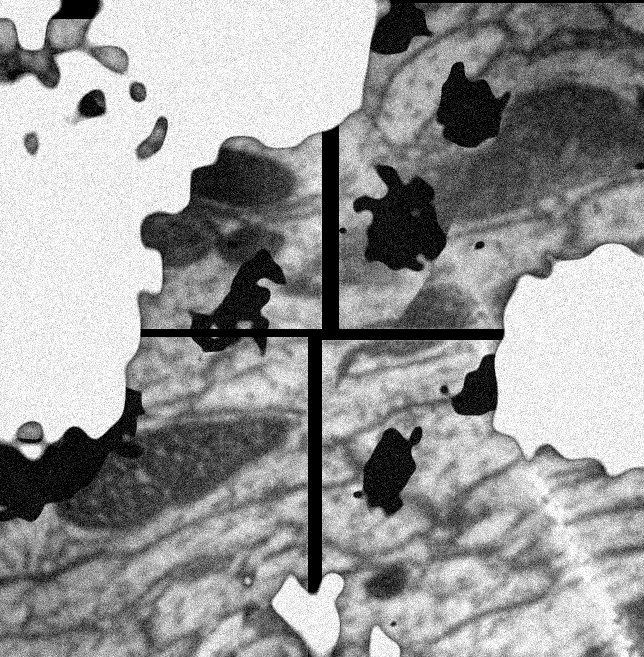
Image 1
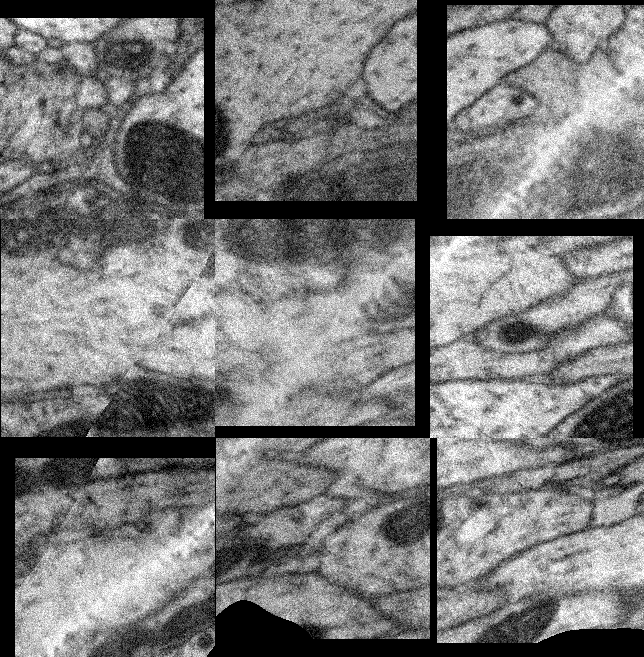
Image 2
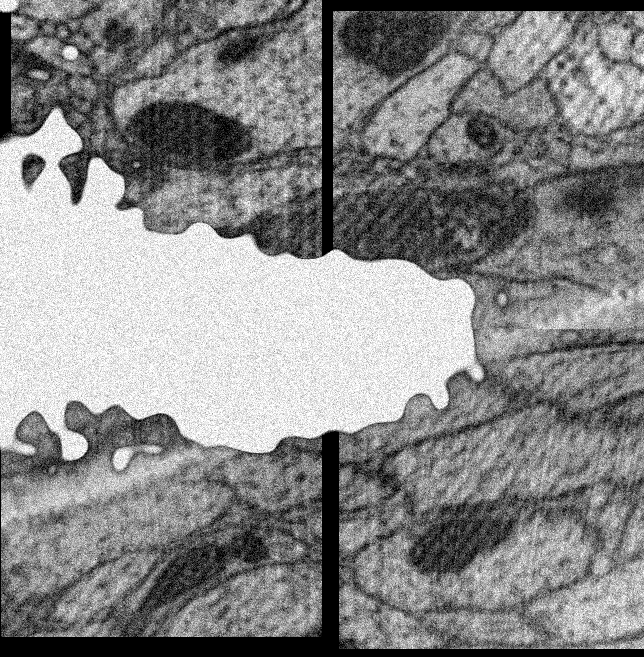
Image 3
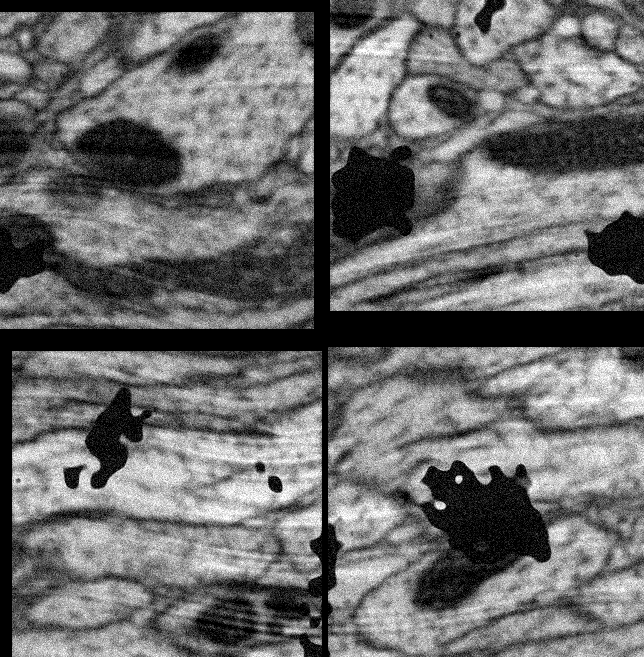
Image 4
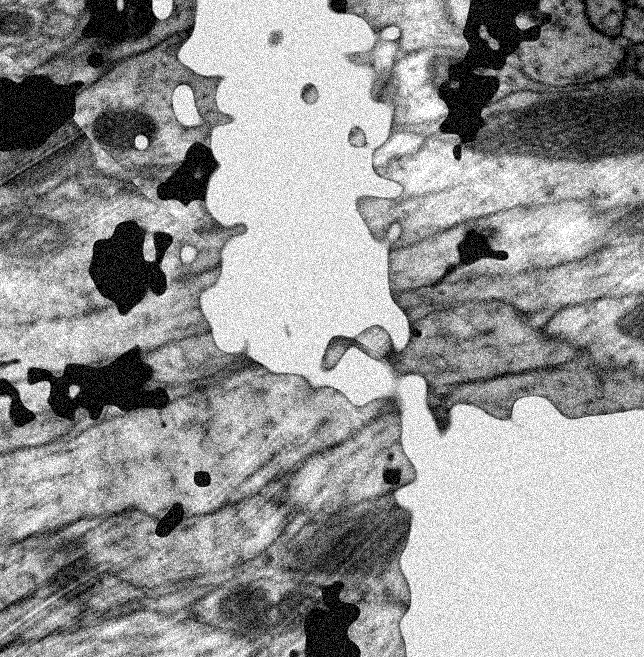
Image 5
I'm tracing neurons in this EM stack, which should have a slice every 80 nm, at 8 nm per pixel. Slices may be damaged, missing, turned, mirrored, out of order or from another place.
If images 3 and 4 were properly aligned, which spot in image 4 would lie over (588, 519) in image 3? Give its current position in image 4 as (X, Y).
(593, 533)

